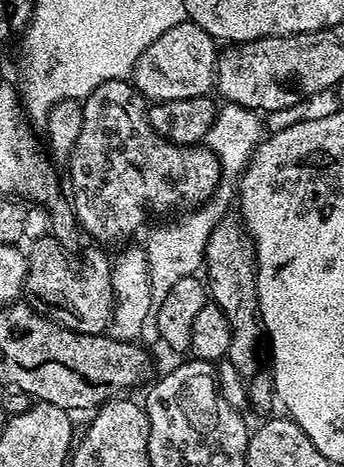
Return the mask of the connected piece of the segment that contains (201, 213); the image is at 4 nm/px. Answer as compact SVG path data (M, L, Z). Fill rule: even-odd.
M225 103L219 107L214 124L208 130L204 142L209 150L215 152L224 179L221 179L218 188L202 205L195 206L187 212L177 215L176 220L156 227L149 234L147 240L144 240L144 247L147 252L147 267L149 269L151 302L149 311L142 323L139 341L147 347L152 348L152 345L161 343L160 333L158 332L160 303L166 300L167 293L175 284L178 284L182 279L193 277L203 267L205 248L209 242L210 234L221 223L221 220L231 213L230 206L232 204L233 207L236 198L234 179L237 179L243 173L249 159L252 158L254 150L262 140L264 130L261 119L259 122L258 118L259 115L255 111L242 108L240 105Z

